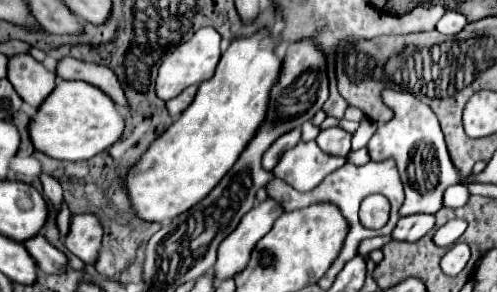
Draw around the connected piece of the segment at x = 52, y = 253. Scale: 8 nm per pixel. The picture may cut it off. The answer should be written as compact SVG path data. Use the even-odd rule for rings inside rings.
M41 233L35 235L35 239L29 239L27 243L31 255L37 261L37 267L41 273L45 275L61 275L67 271L67 257L65 253L61 253L57 247L53 247Z

